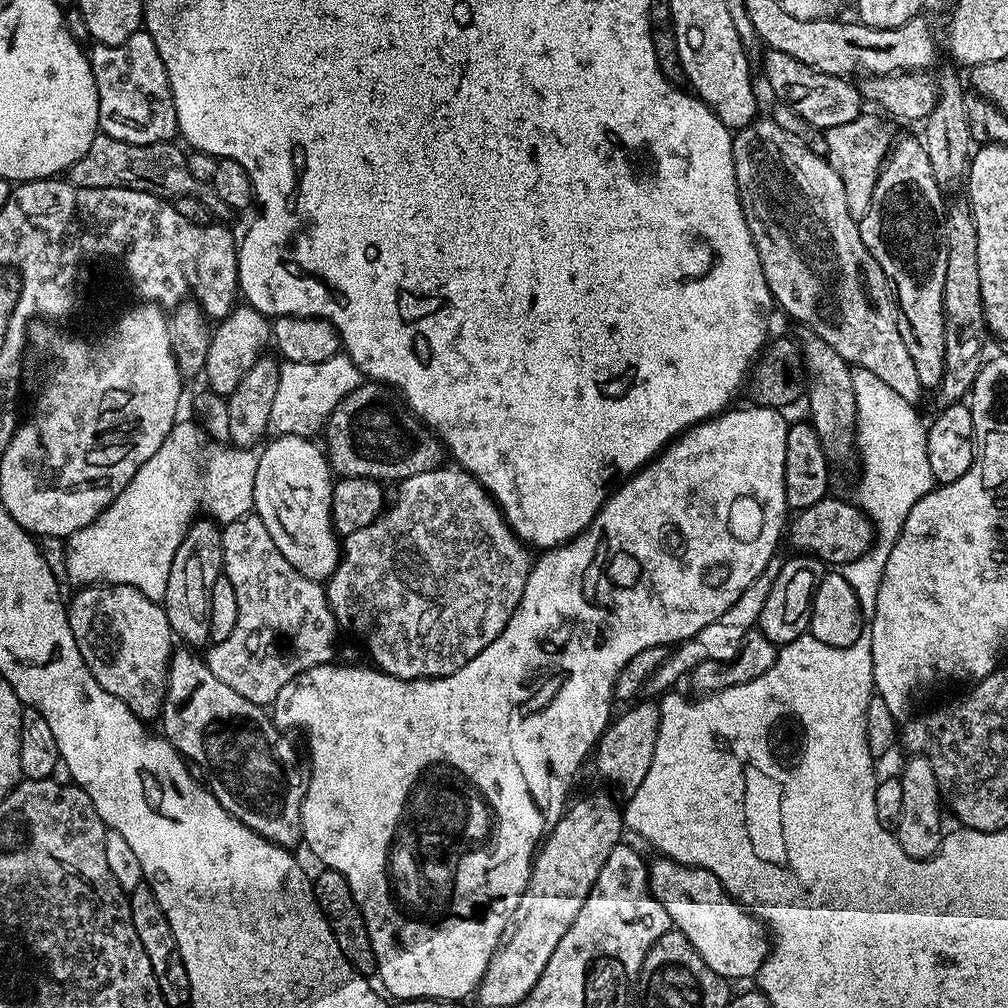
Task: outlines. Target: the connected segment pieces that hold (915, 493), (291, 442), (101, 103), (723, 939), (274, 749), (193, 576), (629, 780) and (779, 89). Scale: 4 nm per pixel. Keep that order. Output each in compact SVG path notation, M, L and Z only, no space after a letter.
M856 368L853 371L854 378L854 402L856 403L856 451L858 461L860 460L860 481L856 484L856 496L854 503L870 517L873 527L874 539L870 551L854 562L841 565L840 571L846 582L850 583L858 598L863 618L870 622L876 617L878 591L881 590L882 574L885 573L887 559L890 558L890 551L894 548L898 534L905 524L910 510L914 510L916 503L932 491L934 481L930 470L930 458L928 457L928 433L925 421L920 421L917 409L906 398L901 398L894 389L878 374L870 374L870 370Z
M277 436L263 445L264 452L259 453L258 474L254 474L255 515L262 518L262 526L270 530L274 546L282 550L282 558L294 566L306 578L317 582L327 581L333 570L340 564L341 541L332 526L332 485L334 473L328 466L325 449L307 436Z
M143 30L121 44L97 44L90 48L92 73L98 90L99 131L131 144L153 144L177 135L176 111L166 66L158 58L154 38Z
M656 858L656 861L651 861L650 875L648 878L648 884L652 887L652 893L654 898L658 898L662 902L662 906L666 910L666 914L672 919L672 928L675 931L680 932L692 942L694 950L698 950L702 954L702 962L706 962L706 966L710 966L710 970L714 970L714 974L718 974L723 980L729 982L735 982L735 980L748 980L759 973L760 968L764 964L764 959L768 956L768 949L770 947L770 933L761 921L757 920L748 909L742 907L736 899L734 899L730 893L724 890L724 887L716 878L714 874L710 874L710 870L702 870L701 868L690 868L686 864L679 864L676 860L670 860L667 858Z
M192 650L173 651L172 661L168 664L168 685L162 713L164 739L169 740L184 759L194 759L202 766L207 787L222 807L238 818L238 822L250 826L250 830L280 848L295 849L295 844L299 845L304 835L300 825L300 807L304 801L306 776L300 773L291 742L261 705L242 698L242 694L230 690L226 682L218 682L218 678L210 674L207 663L196 656L199 655Z
M211 518L193 520L174 554L174 562L170 562L170 578L166 578L166 594L162 601L164 613L172 627L173 637L192 650L203 649L210 641L210 594L214 590L214 582L218 582L224 570L221 531L221 525Z
M633 703L624 713L617 715L608 725L600 743L594 749L596 768L604 780L617 784L624 791L625 797L634 794L638 786L642 786L642 778L646 778L650 771L650 762L654 762L654 746L658 740L658 726L660 725L660 710L655 703Z
M771 50L765 51L764 76L768 79L768 88L776 95L781 104L790 106L794 114L802 114L810 126L827 130L834 126L843 126L845 122L854 122L862 114L862 92L852 85L851 79L834 74L822 74L806 62L798 62L798 58L790 58L790 54L782 54Z

